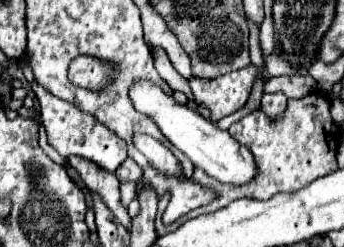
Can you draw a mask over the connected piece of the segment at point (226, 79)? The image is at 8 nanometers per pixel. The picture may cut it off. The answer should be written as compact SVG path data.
M251 63L247 65L247 69L215 77L215 81L191 77L191 91L195 101L211 111L211 121L217 123L219 119L239 111L247 103L255 79L257 67Z

